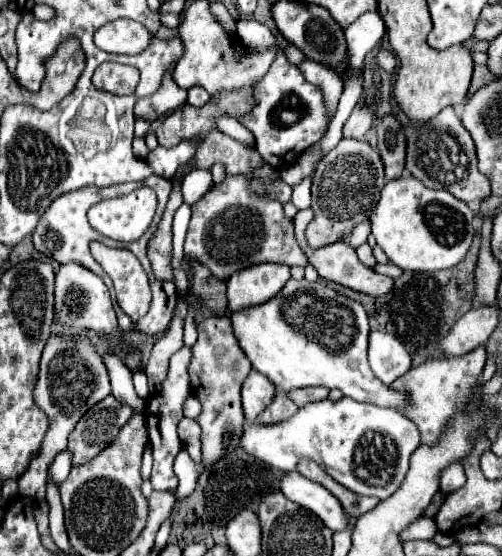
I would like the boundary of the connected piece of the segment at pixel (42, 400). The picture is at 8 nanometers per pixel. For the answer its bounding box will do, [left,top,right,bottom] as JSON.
[18,333,111,499]

